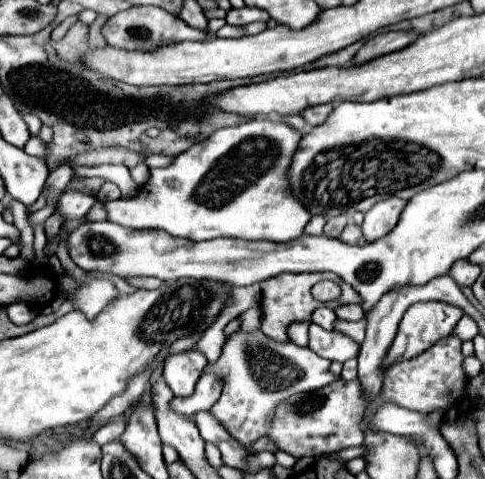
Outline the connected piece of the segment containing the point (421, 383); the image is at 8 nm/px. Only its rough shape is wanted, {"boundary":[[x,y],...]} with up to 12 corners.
{"boundary":[[461,340],[385,370],[381,398],[431,414],[463,400]]}

